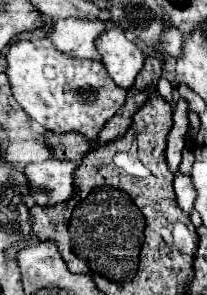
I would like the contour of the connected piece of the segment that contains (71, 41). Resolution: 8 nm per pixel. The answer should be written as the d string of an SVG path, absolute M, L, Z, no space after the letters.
M62 18L52 22L50 42L56 44L56 50L64 52L70 58L100 60L94 40L104 28L106 28L106 22L102 20Z

